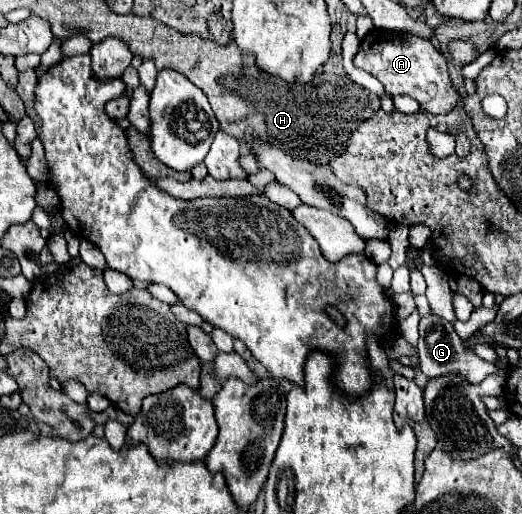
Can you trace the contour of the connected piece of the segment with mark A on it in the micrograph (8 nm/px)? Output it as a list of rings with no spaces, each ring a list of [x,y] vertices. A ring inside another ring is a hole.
[[[373,29],[361,41],[353,65],[377,77],[389,95],[409,95],[421,105],[423,111],[433,115],[449,113],[459,99],[449,81],[447,61],[443,53],[437,51],[429,39],[411,33],[391,33],[391,31]]]

